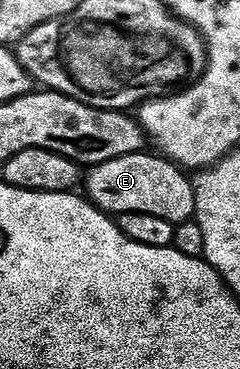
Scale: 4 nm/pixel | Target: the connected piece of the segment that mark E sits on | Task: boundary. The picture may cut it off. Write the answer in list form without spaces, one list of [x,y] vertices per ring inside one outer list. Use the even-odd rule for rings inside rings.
[[[150,151],[120,155],[120,159],[108,159],[108,163],[91,165],[85,170],[84,185],[85,181],[85,196],[91,205],[98,206],[103,213],[156,215],[159,219],[168,219],[168,223],[175,227],[182,227],[186,220],[194,217],[196,195],[187,170]]]

